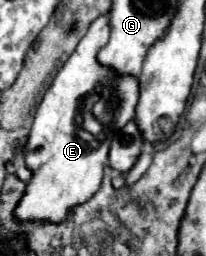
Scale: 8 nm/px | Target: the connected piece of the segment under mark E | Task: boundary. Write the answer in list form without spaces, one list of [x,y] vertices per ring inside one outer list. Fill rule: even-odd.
[[[100,16],[90,24],[86,36],[78,42],[74,54],[56,74],[42,104],[38,106],[34,126],[28,136],[26,156],[24,156],[26,166],[34,170],[34,178],[28,182],[26,194],[16,208],[18,220],[62,222],[68,216],[68,210],[72,206],[86,202],[100,188],[102,170],[108,162],[110,140],[94,140],[94,134],[90,134],[90,130],[86,130],[82,122],[76,122],[76,108],[88,92],[110,82],[118,98],[118,108],[114,110],[116,130],[122,130],[130,120],[136,118],[136,104],[140,96],[138,78],[130,74],[120,76],[112,68],[102,66],[96,58],[98,50],[106,44],[106,38],[108,38],[106,16]],[[110,74],[112,74],[112,80],[110,80]],[[114,76],[118,76],[118,80]]]

